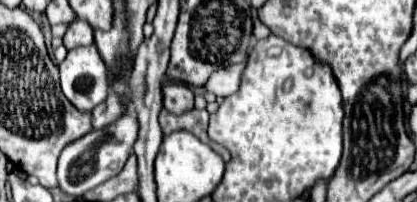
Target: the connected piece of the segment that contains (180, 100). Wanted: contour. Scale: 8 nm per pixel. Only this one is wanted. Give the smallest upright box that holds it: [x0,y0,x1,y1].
[164,83,194,115]

